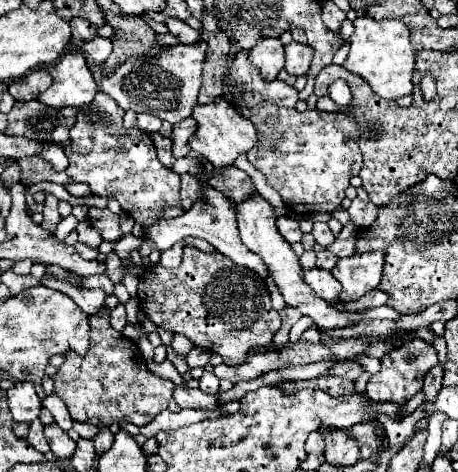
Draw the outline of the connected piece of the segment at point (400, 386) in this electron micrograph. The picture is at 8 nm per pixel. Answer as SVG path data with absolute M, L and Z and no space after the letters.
M421 339L403 343L401 347L385 353L385 357L381 359L381 371L377 375L373 375L367 383L367 395L371 401L391 401L391 403L403 405L405 401L409 401L413 395L417 395L421 391L425 375L435 365L437 365L437 351L433 345L429 345Z

